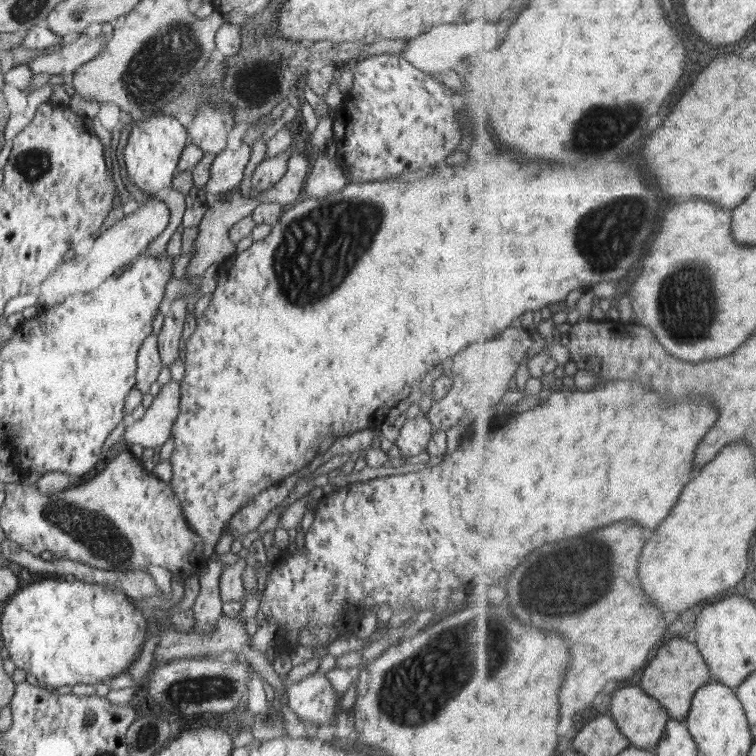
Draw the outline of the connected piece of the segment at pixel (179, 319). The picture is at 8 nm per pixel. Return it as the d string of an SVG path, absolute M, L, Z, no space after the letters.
M178 297L171 302L168 314L164 316L163 327L158 335L158 352L168 368L179 357L180 338L186 320L187 300Z

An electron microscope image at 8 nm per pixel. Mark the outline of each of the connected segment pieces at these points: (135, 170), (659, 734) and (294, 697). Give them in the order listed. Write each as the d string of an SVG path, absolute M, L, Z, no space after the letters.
M172 112L156 115L152 120L133 124L132 132L124 148L124 164L128 176L134 184L147 193L157 193L162 188L171 186L177 172L182 152L186 149L186 128L172 116Z
M641 686L617 690L614 696L614 716L619 726L623 727L623 731L632 739L632 745L647 750L658 749L665 737L669 722L674 719L670 709Z
M317 671L296 685L289 685L284 696L288 708L313 729L316 726L328 726L338 713L336 708L340 696L334 692L326 675Z

